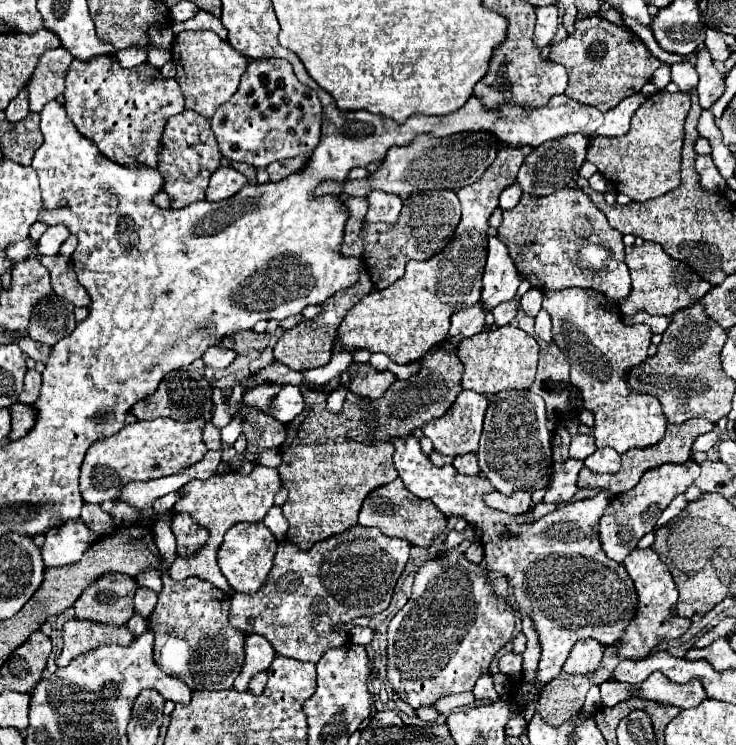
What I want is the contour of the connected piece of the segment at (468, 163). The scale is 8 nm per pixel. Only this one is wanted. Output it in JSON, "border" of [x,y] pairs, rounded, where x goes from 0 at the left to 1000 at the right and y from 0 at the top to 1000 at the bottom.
{"border":[[[641,177],[641,180],[614,180],[609,185],[587,185],[573,183],[571,188],[563,188],[557,196],[535,196],[527,209],[519,215],[516,226],[505,231],[495,242],[467,242],[467,244],[438,244],[429,252],[429,266],[443,260],[457,263],[500,263],[503,255],[522,255],[527,260],[560,260],[560,258],[576,258],[576,255],[592,255],[592,252],[611,252],[625,255],[636,247],[644,247],[658,228],[668,220],[674,212],[674,204],[679,201],[677,188],[668,180],[660,177]]]}

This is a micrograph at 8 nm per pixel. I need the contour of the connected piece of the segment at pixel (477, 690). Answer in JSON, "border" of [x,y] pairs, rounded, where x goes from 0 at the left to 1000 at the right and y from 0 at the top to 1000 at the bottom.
{"border":[[[666,905],[652,907],[652,913],[649,913],[647,921],[644,921],[644,934],[647,934],[647,940],[666,940],[666,942],[679,937],[679,934],[674,932],[674,926],[671,926],[668,907],[666,907]]]}

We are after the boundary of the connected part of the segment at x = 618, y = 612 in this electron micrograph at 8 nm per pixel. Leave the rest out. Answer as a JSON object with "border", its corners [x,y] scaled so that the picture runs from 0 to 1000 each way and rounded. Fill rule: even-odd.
{"border":[[[560,583],[552,588],[535,588],[535,599],[535,628],[541,631],[552,655],[568,668],[587,671],[606,693],[628,693],[655,711],[660,762],[677,765],[693,779],[698,805],[704,808],[704,824],[717,824],[723,832],[728,832],[736,867],[731,913],[726,918],[712,918],[709,883],[704,878],[685,878],[679,883],[679,902],[698,907],[698,932],[709,934],[715,948],[723,945],[723,926],[728,918],[745,915],[747,907],[761,903],[772,875],[785,859],[807,856],[821,867],[840,862],[848,843],[861,830],[867,800],[851,762],[834,752],[826,752],[815,730],[813,701],[821,685],[832,677],[834,663],[829,658],[802,671],[761,679],[728,698],[723,706],[707,706],[698,701],[698,693],[717,685],[720,671],[715,660],[685,666],[671,658],[658,639],[628,639],[614,626],[590,626]]]}

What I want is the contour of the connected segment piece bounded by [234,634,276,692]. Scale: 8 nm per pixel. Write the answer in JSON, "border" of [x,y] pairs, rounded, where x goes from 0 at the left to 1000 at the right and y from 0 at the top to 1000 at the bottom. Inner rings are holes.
{"border":[[[353,851],[334,854],[334,886],[332,886],[332,897],[329,897],[326,907],[321,910],[318,926],[323,926],[323,929],[337,926],[340,910],[345,905],[361,899],[370,891],[372,881],[375,881],[375,875],[359,854],[353,854]]]}

